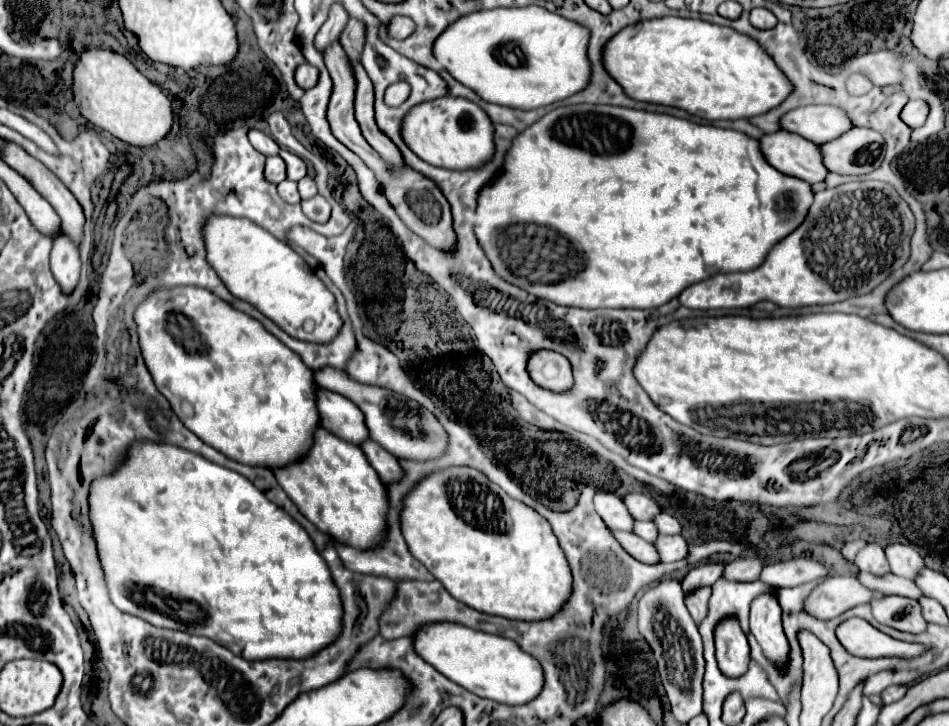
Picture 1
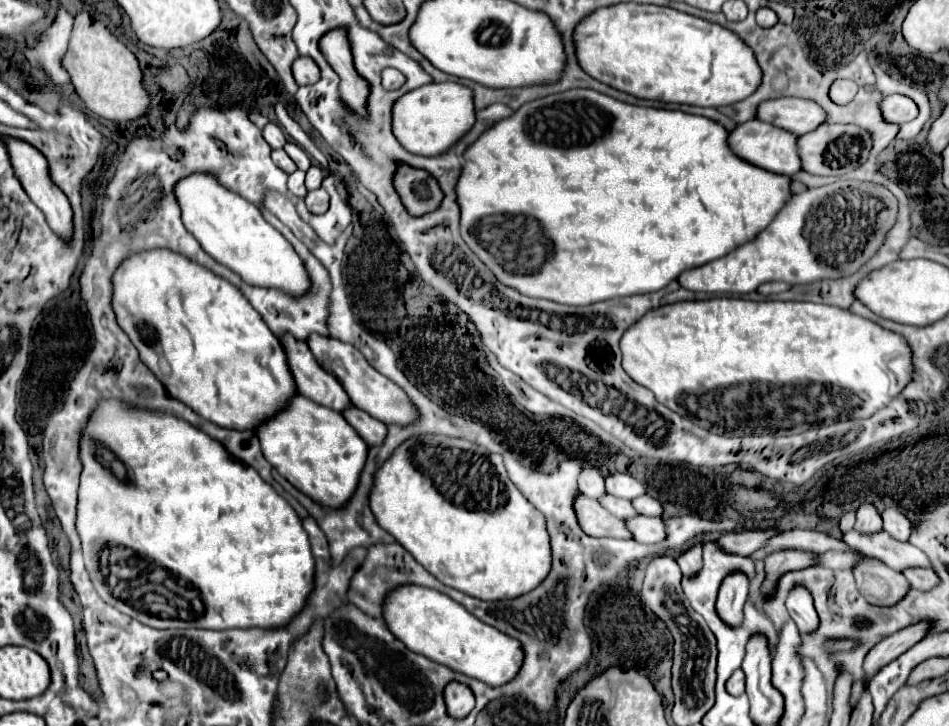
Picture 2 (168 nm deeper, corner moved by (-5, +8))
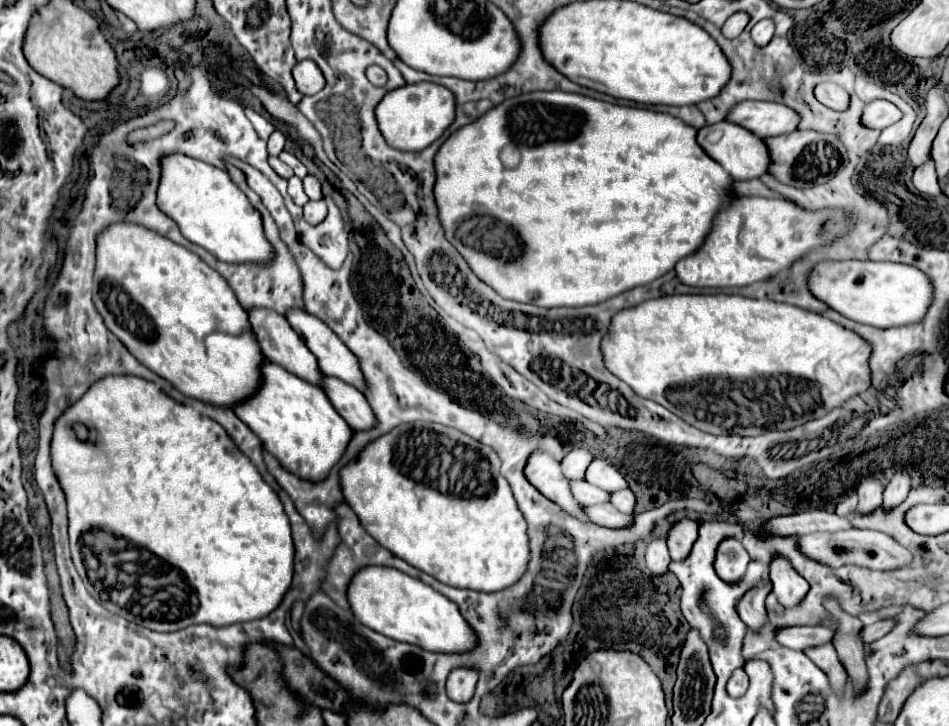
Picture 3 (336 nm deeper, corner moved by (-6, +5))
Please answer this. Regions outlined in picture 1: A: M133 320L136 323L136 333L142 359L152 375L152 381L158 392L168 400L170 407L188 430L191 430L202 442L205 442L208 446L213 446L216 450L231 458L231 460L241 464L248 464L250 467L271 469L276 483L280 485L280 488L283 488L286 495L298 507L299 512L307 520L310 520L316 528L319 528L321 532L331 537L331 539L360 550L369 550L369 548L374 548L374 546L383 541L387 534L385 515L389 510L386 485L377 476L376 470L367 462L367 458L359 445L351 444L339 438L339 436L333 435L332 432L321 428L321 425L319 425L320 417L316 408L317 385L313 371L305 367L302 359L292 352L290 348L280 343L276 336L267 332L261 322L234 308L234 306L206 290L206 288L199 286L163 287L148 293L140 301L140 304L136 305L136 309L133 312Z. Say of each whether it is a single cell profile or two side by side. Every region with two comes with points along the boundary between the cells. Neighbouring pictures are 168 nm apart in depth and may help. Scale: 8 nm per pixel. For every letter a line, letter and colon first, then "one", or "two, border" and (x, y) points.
A: two, border (319, 425), (312, 432), (307, 450), (298, 459), (271, 469)

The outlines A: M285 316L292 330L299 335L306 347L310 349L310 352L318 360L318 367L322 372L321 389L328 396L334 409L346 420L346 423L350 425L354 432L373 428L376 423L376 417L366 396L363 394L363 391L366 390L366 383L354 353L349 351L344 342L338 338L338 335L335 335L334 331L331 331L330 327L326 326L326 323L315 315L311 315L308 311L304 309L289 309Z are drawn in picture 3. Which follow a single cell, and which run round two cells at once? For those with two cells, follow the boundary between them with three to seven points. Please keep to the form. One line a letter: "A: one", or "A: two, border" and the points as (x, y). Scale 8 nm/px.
A: two, border (322, 373), (340, 378), (357, 387), (362, 392)

